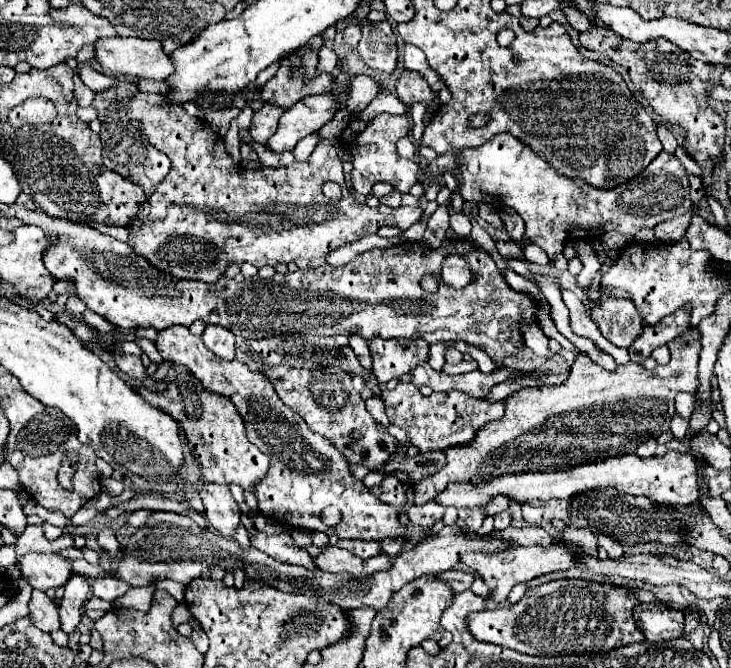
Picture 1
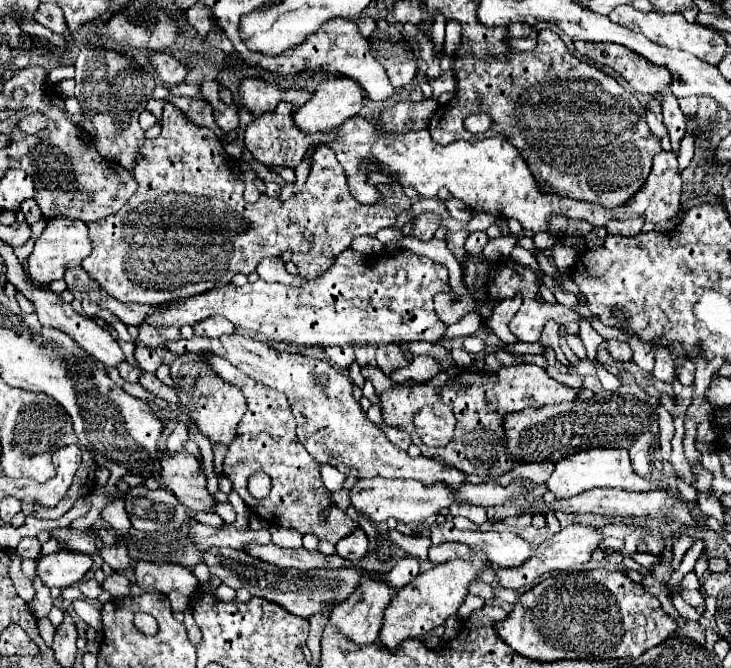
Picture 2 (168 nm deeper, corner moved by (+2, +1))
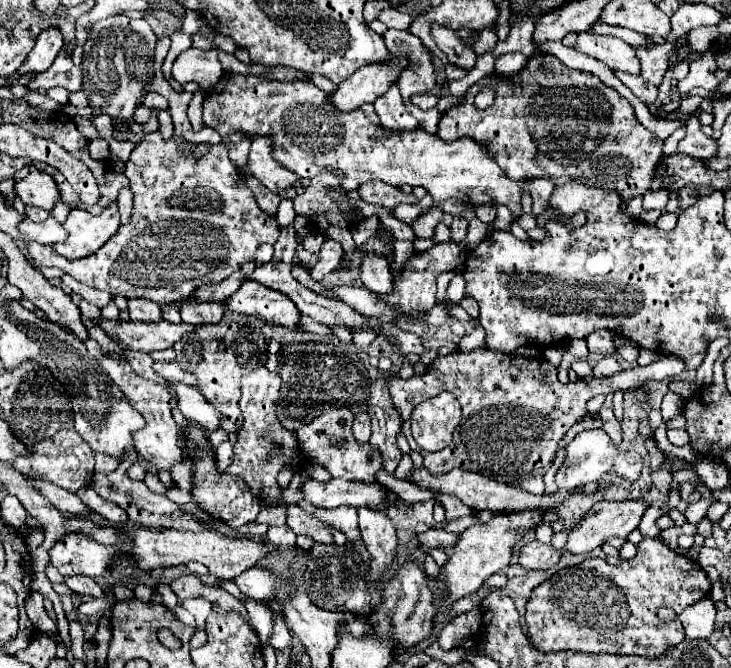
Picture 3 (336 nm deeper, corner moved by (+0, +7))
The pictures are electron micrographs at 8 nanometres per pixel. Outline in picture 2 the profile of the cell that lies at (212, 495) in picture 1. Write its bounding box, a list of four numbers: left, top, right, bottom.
[160,452,216,512]

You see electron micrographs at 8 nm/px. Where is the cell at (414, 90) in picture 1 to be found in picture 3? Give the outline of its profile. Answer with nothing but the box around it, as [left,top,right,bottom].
[412,92,440,110]

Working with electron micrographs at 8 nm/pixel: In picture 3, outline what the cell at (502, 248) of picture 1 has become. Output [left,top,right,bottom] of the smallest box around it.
[493,205,514,230]

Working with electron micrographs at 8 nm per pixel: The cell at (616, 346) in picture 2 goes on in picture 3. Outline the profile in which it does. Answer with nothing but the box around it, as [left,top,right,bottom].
[586,330,616,356]

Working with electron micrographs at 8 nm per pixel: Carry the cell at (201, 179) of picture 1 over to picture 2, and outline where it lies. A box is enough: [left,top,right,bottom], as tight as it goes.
[82,104,396,304]

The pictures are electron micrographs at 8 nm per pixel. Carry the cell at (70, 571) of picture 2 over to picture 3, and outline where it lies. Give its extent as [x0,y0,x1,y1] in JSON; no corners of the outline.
[50,534,130,576]

